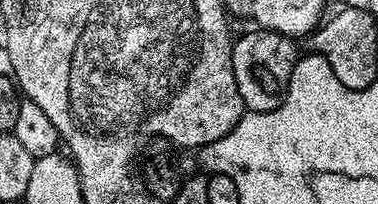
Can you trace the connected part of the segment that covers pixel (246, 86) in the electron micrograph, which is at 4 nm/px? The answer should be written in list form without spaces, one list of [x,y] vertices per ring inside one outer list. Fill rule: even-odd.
[[[253,29],[233,42],[233,74],[236,75],[237,89],[243,100],[243,106],[249,111],[268,112],[279,107],[289,85],[293,67],[300,55],[295,40],[278,32]]]

